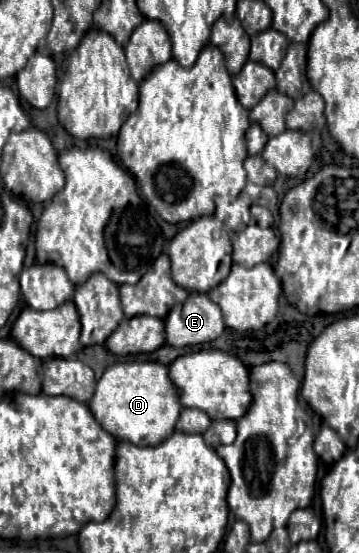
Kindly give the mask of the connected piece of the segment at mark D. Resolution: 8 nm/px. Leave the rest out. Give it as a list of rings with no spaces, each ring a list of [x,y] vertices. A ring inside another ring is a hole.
[[[115,363],[107,367],[97,383],[89,409],[101,427],[115,439],[129,441],[139,447],[159,445],[173,431],[181,413],[179,391],[169,379],[167,367],[161,363]]]

